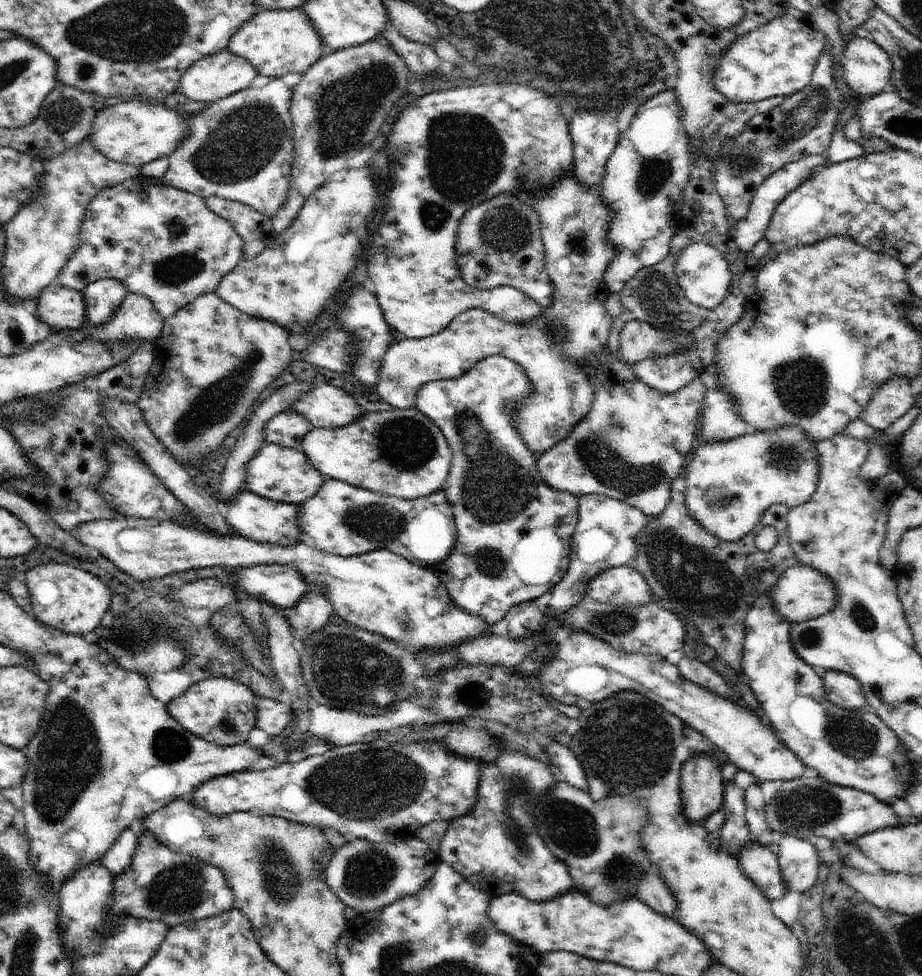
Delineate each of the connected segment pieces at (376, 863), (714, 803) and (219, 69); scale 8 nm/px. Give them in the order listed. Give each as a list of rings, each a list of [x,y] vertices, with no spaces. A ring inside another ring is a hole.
[[[416,838],[397,843],[356,840],[334,851],[327,864],[325,881],[347,907],[364,914],[398,902],[404,896],[418,894],[434,876],[439,862],[439,855],[434,854],[426,842]]]
[[[696,754],[682,766],[681,800],[684,816],[690,822],[702,823],[715,814],[724,802],[724,776],[716,758],[708,754]]]
[[[223,50],[214,56],[206,56],[195,62],[180,78],[179,92],[190,100],[202,100],[207,103],[218,102],[241,90],[246,90],[258,76],[258,70],[246,62],[242,56]]]

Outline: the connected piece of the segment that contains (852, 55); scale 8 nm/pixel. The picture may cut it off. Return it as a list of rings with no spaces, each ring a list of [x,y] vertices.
[[[854,37],[841,55],[840,68],[855,97],[876,96],[890,83],[893,62],[876,42]]]

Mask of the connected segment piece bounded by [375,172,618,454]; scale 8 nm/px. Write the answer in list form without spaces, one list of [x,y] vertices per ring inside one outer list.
[[[573,173],[558,178],[550,188],[527,194],[525,199],[533,207],[541,220],[541,235],[544,243],[544,268],[554,287],[552,306],[543,308],[542,316],[534,322],[504,322],[494,314],[482,308],[470,309],[456,317],[440,334],[430,338],[408,339],[390,345],[380,368],[378,396],[398,409],[409,409],[416,406],[416,394],[420,386],[429,382],[460,378],[466,371],[474,368],[478,362],[492,355],[502,355],[514,360],[524,369],[524,374],[534,386],[534,392],[526,396],[524,402],[516,404],[514,426],[522,440],[526,442],[532,454],[546,454],[550,448],[558,446],[568,434],[586,418],[594,402],[594,386],[590,384],[588,372],[582,368],[582,362],[606,362],[608,337],[615,318],[608,315],[605,302],[611,293],[604,284],[604,272],[610,266],[612,258],[618,250],[608,242],[606,234],[612,222],[612,212],[606,204],[602,204],[600,186],[586,188],[576,182]]]

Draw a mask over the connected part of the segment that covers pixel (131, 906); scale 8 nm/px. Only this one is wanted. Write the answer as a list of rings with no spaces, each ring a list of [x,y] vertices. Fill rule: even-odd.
[[[144,832],[138,838],[132,862],[120,876],[113,876],[114,904],[110,918],[130,914],[134,918],[158,920],[169,927],[198,922],[232,910],[234,894],[224,872],[192,854],[174,852],[160,844],[156,836]]]

